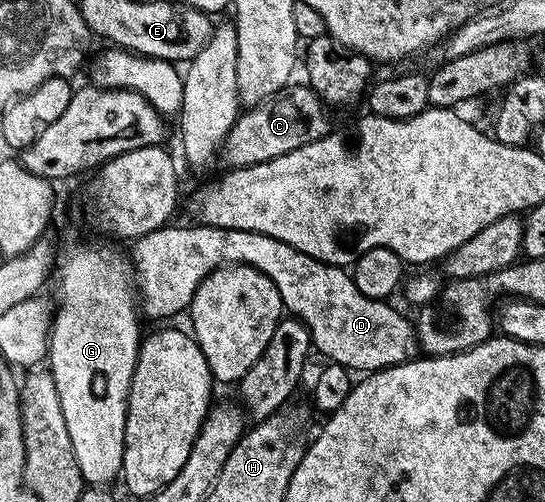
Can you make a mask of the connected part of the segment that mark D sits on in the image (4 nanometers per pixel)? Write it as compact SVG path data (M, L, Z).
M195 223L194 228L174 228L167 226L160 230L152 230L152 234L144 234L133 241L132 263L137 279L140 281L140 312L143 317L151 316L154 322L166 322L169 316L177 312L185 313L190 307L192 298L204 282L204 278L217 268L225 268L227 264L247 264L250 268L260 270L260 274L268 277L276 286L282 299L283 309L293 319L300 320L310 331L310 342L315 353L326 356L331 364L339 364L349 368L354 374L379 372L381 368L391 368L394 364L405 364L416 352L416 333L414 325L405 320L386 300L373 300L360 290L356 290L353 275L345 267L337 264L325 264L292 246L288 242L280 242L268 234L236 230L235 228L217 228L207 224Z

